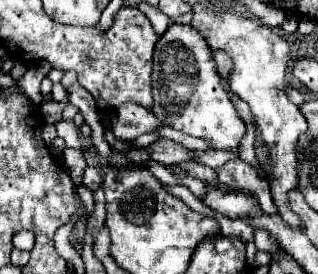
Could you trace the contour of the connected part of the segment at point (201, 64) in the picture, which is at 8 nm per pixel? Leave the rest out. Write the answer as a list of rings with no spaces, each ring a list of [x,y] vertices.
[[[170,24],[154,48],[154,70],[152,70],[152,88],[154,88],[154,114],[162,124],[180,130],[202,140],[210,140],[216,150],[238,150],[240,138],[246,134],[246,124],[238,116],[228,92],[220,84],[216,62],[212,50],[206,42],[206,36],[190,24]]]

